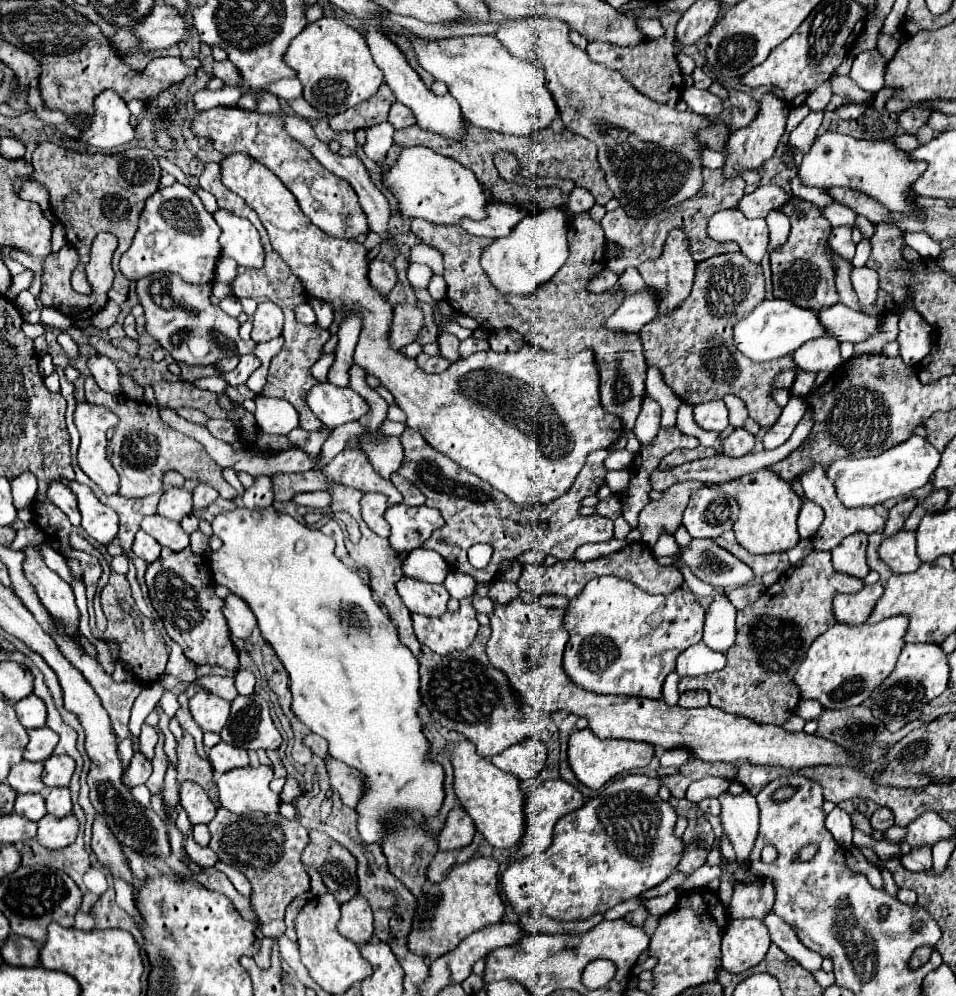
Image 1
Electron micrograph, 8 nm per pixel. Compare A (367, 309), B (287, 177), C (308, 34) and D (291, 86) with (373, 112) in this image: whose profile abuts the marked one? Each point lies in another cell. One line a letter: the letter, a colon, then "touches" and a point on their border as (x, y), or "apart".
A: apart
B: apart
C: touches (358, 103)
D: apart

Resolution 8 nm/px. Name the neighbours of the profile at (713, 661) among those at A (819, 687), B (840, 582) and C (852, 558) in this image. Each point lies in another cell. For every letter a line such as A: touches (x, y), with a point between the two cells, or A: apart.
A: apart
B: touches (707, 673)
C: apart

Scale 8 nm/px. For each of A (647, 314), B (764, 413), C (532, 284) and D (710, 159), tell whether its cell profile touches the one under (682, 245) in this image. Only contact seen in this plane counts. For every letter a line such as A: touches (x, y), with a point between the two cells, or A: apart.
A: touches (655, 298)
B: touches (685, 297)
C: apart
D: apart

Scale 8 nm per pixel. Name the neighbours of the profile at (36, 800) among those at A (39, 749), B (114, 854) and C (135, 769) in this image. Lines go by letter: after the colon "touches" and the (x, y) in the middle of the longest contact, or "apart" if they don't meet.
A: apart
B: apart
C: apart

